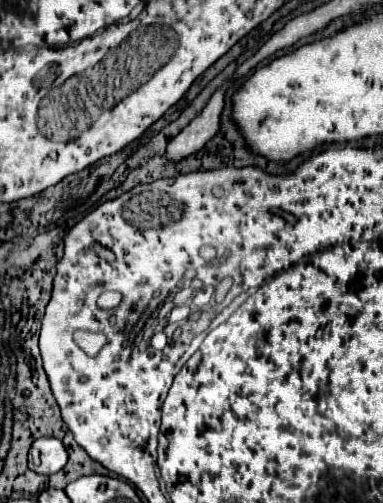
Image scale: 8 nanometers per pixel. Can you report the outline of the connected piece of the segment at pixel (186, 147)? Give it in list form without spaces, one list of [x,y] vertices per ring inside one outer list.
[[[230,83],[222,85],[208,101],[208,105],[202,109],[202,113],[190,121],[188,127],[184,127],[170,143],[168,143],[168,157],[172,161],[180,161],[198,149],[206,145],[208,139],[216,135],[220,129],[220,113],[224,107],[224,91]]]

